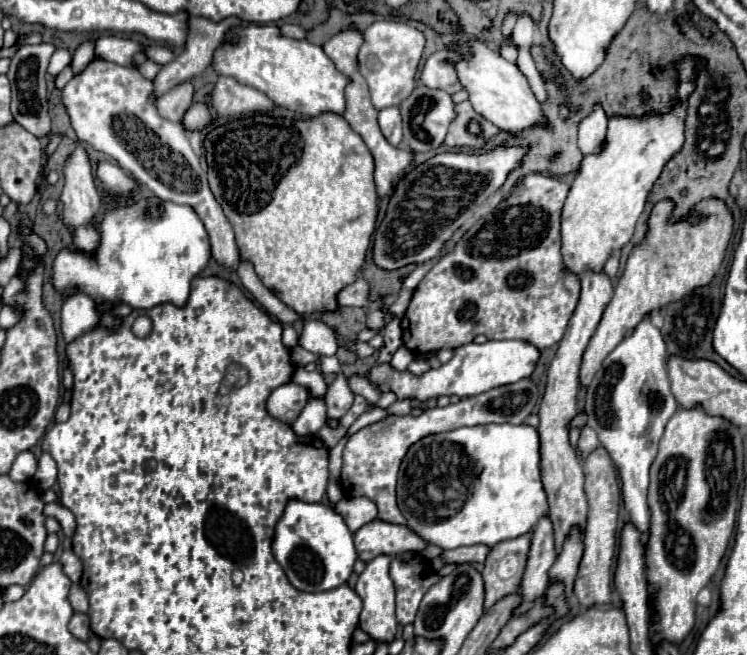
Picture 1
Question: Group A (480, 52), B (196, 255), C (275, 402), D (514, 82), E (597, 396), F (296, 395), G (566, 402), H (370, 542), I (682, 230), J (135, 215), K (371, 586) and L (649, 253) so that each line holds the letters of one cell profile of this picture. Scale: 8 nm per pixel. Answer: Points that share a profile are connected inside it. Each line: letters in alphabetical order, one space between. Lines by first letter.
A D
B J
C F
E
G
H
I L
K

